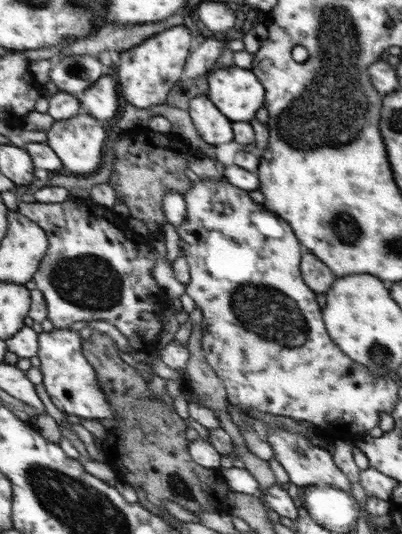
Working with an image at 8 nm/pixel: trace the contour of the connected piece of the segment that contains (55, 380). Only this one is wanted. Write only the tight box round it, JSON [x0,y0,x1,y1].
[38,328,116,420]

